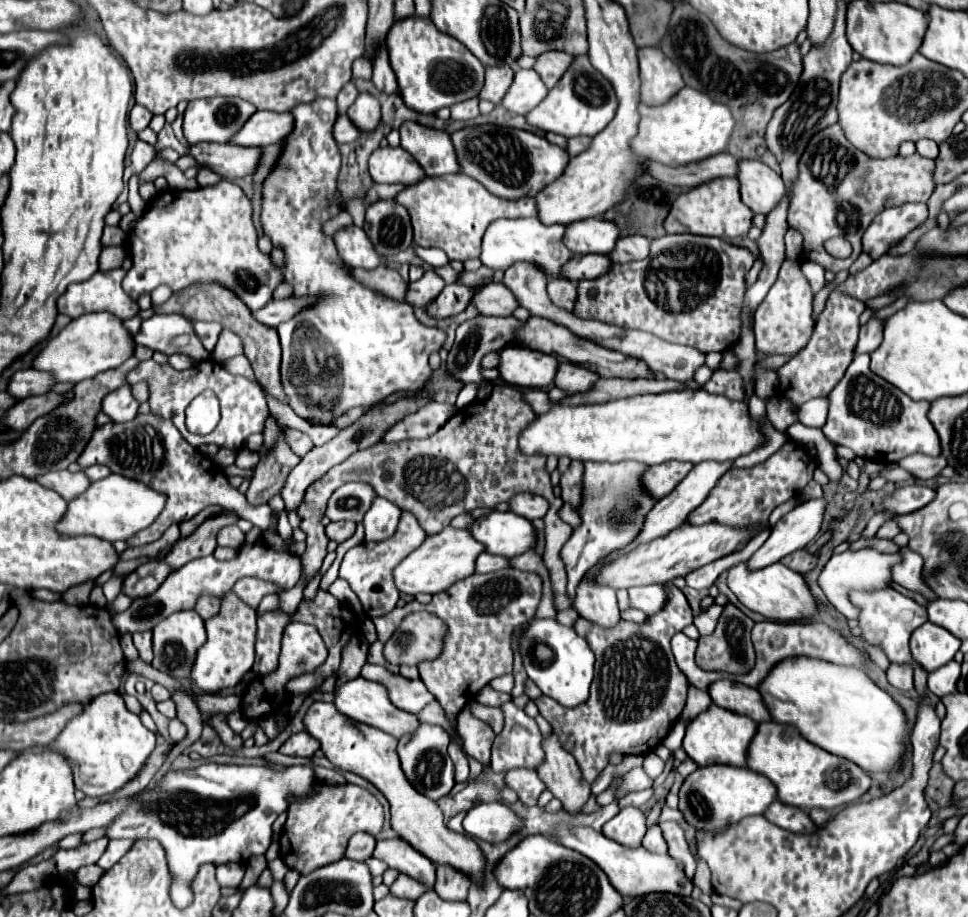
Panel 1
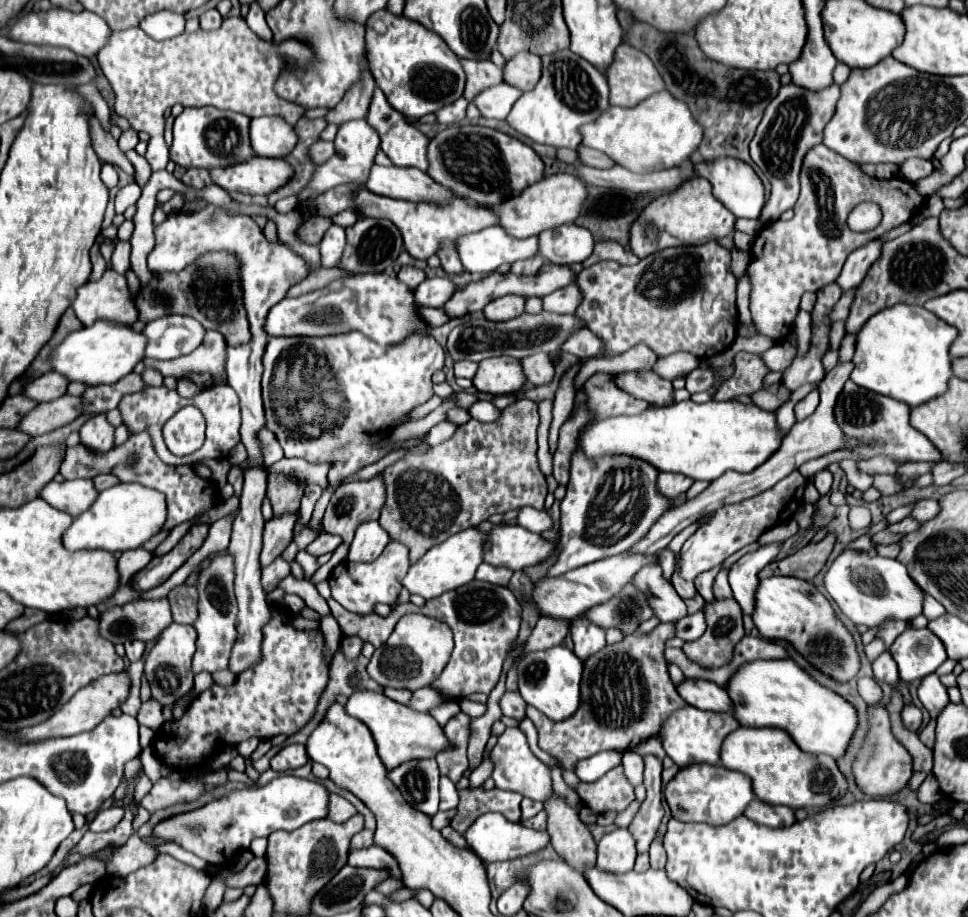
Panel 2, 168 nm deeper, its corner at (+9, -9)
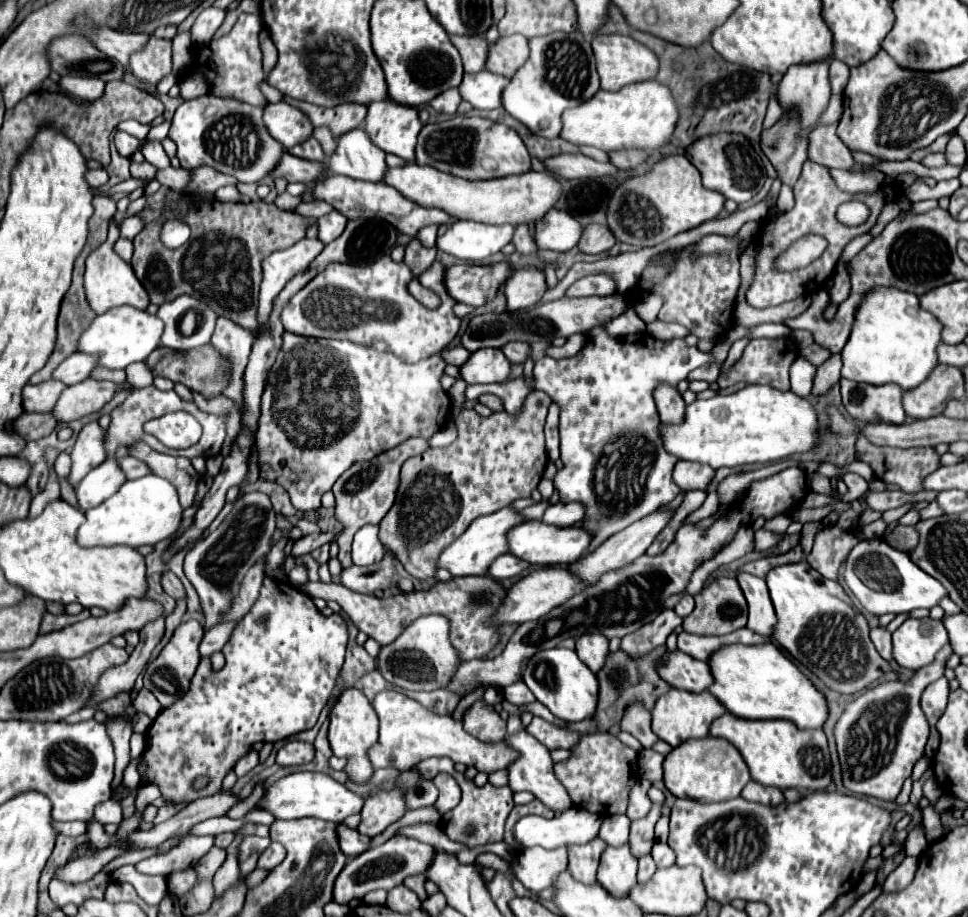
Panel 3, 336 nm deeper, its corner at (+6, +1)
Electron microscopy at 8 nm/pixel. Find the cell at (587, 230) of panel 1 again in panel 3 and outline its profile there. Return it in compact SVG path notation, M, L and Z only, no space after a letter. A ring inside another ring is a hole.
M551 209L547 217L535 221L535 243L539 249L569 251L577 245L583 227L565 211Z

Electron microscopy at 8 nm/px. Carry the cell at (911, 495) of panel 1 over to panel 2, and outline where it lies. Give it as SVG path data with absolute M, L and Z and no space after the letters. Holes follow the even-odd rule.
M922 499L922 501L916 501L916 503L914 503L910 517L916 519L916 521L920 521L920 523L924 523L924 521L936 517L938 509L940 509L940 507L938 507L938 503L936 503L934 499Z

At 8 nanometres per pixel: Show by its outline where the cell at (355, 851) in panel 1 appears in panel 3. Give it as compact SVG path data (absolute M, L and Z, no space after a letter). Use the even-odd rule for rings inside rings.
M391 787L389 791L373 793L365 799L365 805L361 809L359 833L375 837L385 831L391 823L401 819L405 813L407 805L403 787Z

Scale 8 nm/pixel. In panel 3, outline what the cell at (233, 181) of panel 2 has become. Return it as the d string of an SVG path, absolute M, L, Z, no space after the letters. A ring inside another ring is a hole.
M285 151L279 165L275 167L275 171L271 175L283 177L293 183L295 181L297 183L311 183L311 181L315 181L315 177L319 177L319 173L323 173L323 163L299 159L299 157L293 157L291 153Z

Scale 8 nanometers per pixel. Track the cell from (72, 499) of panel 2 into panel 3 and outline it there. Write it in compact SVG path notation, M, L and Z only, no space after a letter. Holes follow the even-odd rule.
M115 457L105 459L99 467L89 471L75 489L81 509L87 511L95 505L101 505L107 497L117 493L119 485L123 485L125 481L127 481L127 477L121 471L117 459Z

